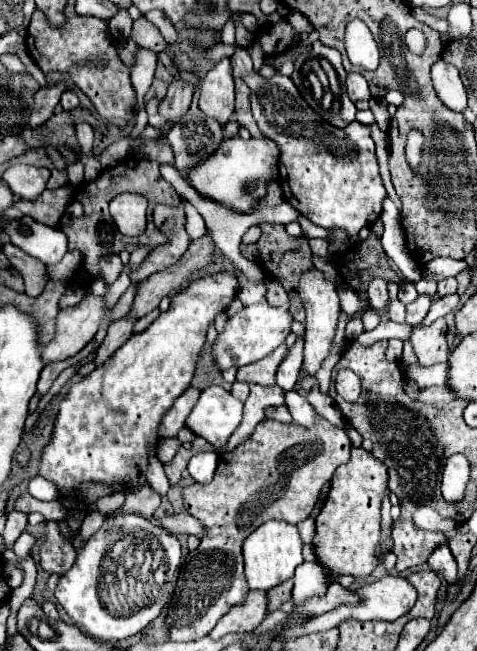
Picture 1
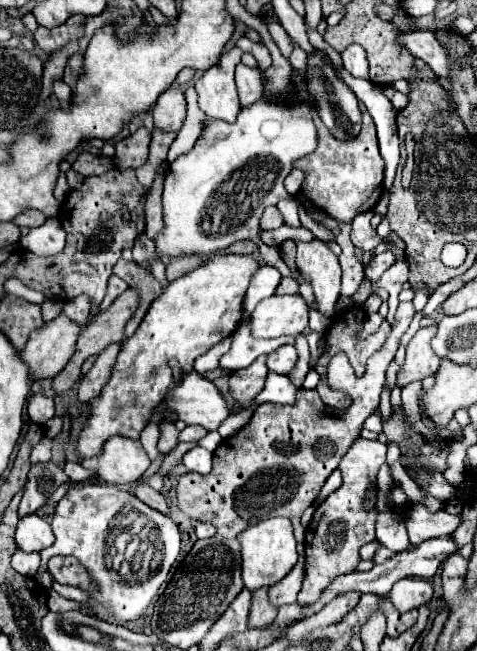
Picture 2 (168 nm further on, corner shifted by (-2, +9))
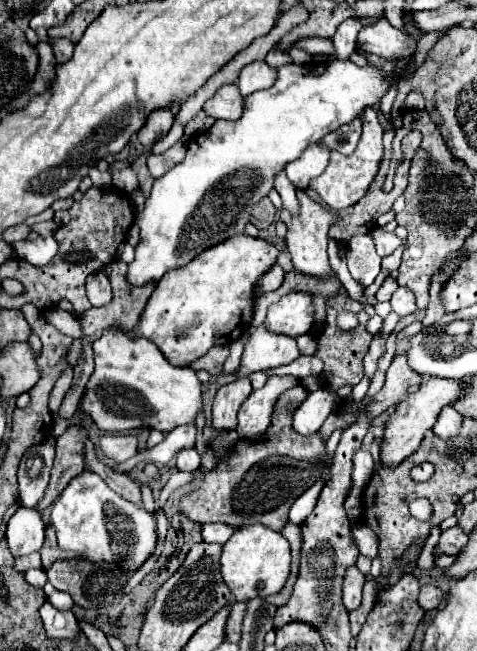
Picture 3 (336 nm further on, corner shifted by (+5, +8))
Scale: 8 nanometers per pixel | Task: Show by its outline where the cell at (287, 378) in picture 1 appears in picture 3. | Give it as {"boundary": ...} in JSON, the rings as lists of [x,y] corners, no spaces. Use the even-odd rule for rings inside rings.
{"boundary":[[[266,326],[248,330],[250,342],[244,348],[238,370],[232,372],[232,378],[248,376],[256,370],[270,370],[284,366],[300,356],[296,340],[284,334],[272,334]]]}

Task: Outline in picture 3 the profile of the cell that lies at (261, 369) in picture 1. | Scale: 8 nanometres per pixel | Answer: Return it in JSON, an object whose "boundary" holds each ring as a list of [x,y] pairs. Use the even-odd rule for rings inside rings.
{"boundary":[[[238,378],[230,384],[218,388],[212,406],[212,426],[218,430],[234,430],[238,424],[238,410],[242,402],[250,396],[252,386],[248,378]]]}

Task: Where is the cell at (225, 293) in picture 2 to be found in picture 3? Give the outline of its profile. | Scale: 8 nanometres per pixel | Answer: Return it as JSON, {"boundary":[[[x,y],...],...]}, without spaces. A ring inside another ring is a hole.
{"boundary":[[[238,234],[236,238],[228,238],[226,242],[214,246],[214,250],[202,252],[198,258],[194,258],[194,262],[178,270],[166,272],[158,280],[158,286],[152,292],[140,316],[136,336],[152,340],[174,366],[190,366],[196,358],[204,356],[212,346],[228,346],[236,342],[236,338],[240,338],[248,330],[252,320],[256,280],[276,264],[276,256],[278,248],[268,244],[266,240]]]}

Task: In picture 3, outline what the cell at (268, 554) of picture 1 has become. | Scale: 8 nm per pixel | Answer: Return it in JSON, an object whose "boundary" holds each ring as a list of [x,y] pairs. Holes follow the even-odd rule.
{"boundary":[[[262,524],[242,526],[224,544],[220,566],[224,582],[228,584],[230,592],[238,602],[246,602],[252,598],[266,598],[270,594],[276,594],[288,578],[290,544],[280,532],[274,532],[268,526]]]}

